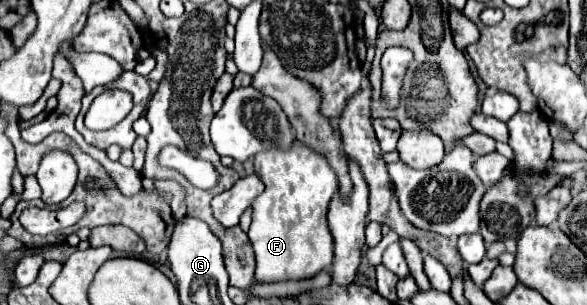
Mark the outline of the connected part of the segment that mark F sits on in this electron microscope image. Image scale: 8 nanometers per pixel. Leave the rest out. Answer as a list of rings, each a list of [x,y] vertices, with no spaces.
[[[293,142],[287,150],[255,154],[255,172],[265,182],[265,192],[253,202],[249,240],[255,250],[257,282],[281,282],[311,278],[333,260],[327,208],[339,188],[339,178],[323,154]]]

